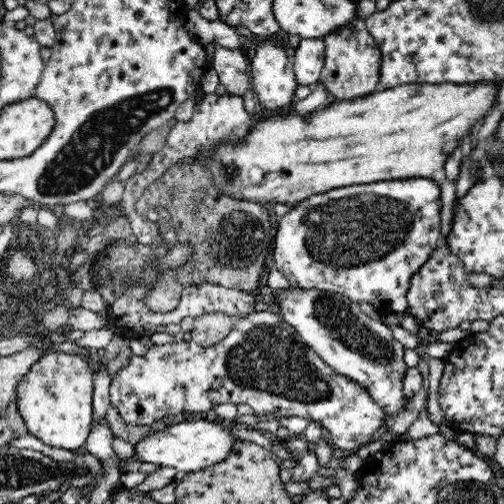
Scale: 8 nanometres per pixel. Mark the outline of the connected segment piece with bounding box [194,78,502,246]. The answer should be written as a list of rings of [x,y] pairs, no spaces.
[[[494,78],[487,83],[422,83],[400,85],[388,90],[378,90],[354,101],[328,104],[310,117],[295,113],[281,114],[276,118],[261,119],[240,145],[222,145],[216,153],[200,156],[195,162],[203,164],[214,177],[222,193],[237,200],[254,203],[297,204],[314,194],[353,185],[370,185],[374,182],[410,178],[426,178],[436,182],[440,194],[440,245],[448,246],[447,236],[452,229],[456,184],[448,181],[445,163],[448,156],[458,150],[472,126],[482,122],[496,107],[502,80]]]

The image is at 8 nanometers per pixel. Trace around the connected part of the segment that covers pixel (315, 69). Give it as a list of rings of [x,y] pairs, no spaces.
[[[304,38],[292,58],[298,86],[317,84],[324,66],[325,46],[322,38]]]

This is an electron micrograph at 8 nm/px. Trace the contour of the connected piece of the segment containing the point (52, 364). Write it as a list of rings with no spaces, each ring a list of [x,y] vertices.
[[[49,351],[18,382],[17,406],[29,434],[52,448],[82,450],[93,426],[93,374],[86,357]]]

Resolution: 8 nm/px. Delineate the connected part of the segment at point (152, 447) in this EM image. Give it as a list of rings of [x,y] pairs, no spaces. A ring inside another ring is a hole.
[[[214,417],[186,418],[156,428],[154,434],[147,434],[134,446],[133,458],[140,463],[153,462],[161,467],[172,467],[182,472],[194,473],[225,461],[236,448],[238,440],[230,430],[218,424]]]

